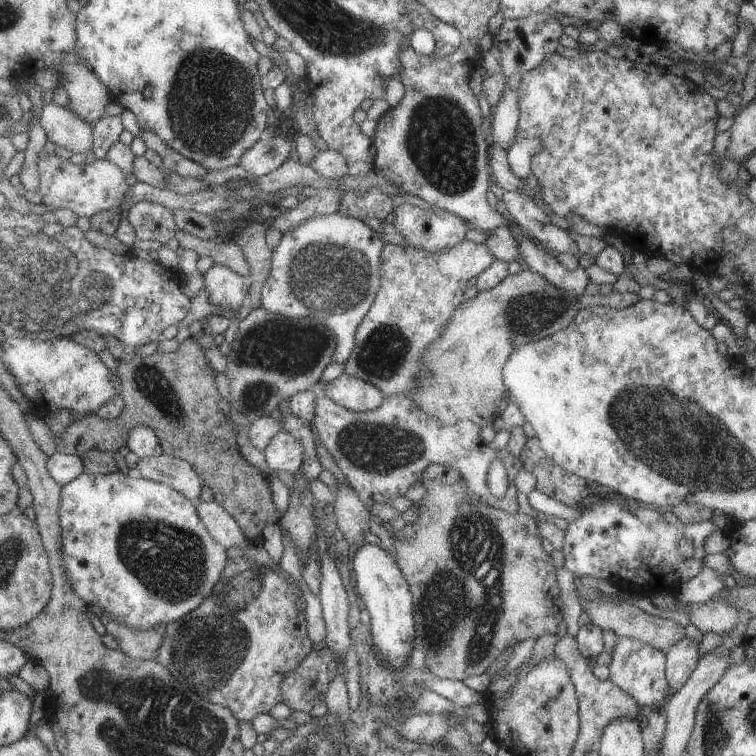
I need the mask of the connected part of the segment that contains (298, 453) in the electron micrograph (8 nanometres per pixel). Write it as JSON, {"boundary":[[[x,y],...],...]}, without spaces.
{"boundary":[[[280,431],[263,450],[269,468],[296,473],[303,463],[303,444],[288,431]]]}

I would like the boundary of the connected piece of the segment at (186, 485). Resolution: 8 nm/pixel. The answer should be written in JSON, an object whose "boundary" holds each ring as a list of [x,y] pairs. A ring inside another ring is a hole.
{"boundary":[[[163,454],[141,458],[137,465],[134,474],[171,486],[191,500],[194,506],[200,502],[200,490],[204,482],[186,459]]]}

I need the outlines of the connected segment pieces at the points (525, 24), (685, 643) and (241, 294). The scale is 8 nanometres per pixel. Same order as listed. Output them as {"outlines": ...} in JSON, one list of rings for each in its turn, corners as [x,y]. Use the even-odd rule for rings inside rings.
{"outlines":[[[[530,13],[525,17],[519,19],[504,19],[499,33],[493,36],[493,42],[498,46],[501,52],[500,64],[502,67],[502,74],[508,79],[512,74],[520,72],[528,72],[533,68],[536,68],[546,56],[550,53],[556,52],[556,47],[562,42],[560,41],[564,36],[563,26],[558,23],[558,20],[554,16],[550,16],[544,13]]],[[[684,637],[666,650],[665,675],[672,691],[679,691],[694,672],[700,658],[700,643]]],[[[214,264],[204,274],[203,286],[214,307],[238,311],[249,293],[249,279],[236,274],[230,267]]]]}

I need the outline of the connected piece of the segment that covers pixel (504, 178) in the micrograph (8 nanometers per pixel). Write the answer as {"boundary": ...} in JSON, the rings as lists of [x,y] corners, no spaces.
{"boundary":[[[493,143],[489,153],[489,176],[503,191],[526,191],[531,197],[538,188],[533,191],[522,179],[512,173],[506,157],[507,150],[498,143]]]}

